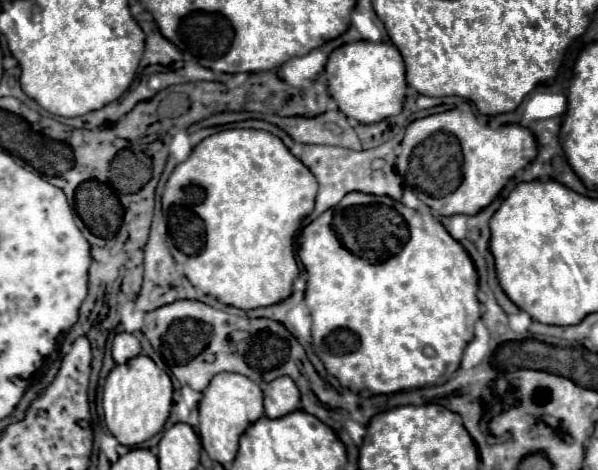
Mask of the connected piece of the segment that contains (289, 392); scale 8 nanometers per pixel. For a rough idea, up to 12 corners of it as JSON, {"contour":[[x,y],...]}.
{"contour":[[289,377],[265,387],[265,415],[299,409],[299,389]]}

